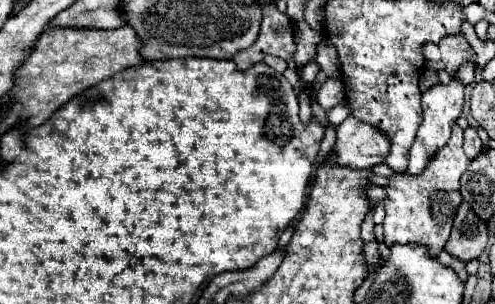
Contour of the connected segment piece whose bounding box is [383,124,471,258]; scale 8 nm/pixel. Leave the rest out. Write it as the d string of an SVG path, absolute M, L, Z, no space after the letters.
M453 124L453 134L451 140L447 142L445 148L441 148L427 164L425 172L419 176L409 176L409 174L393 174L389 178L389 186L385 188L387 200L385 200L385 212L387 218L383 222L385 228L385 244L391 248L395 244L421 244L429 250L431 258L437 258L451 232L453 218L457 214L457 208L461 204L461 194L459 194L459 178L469 166L469 158L463 152L463 130Z

